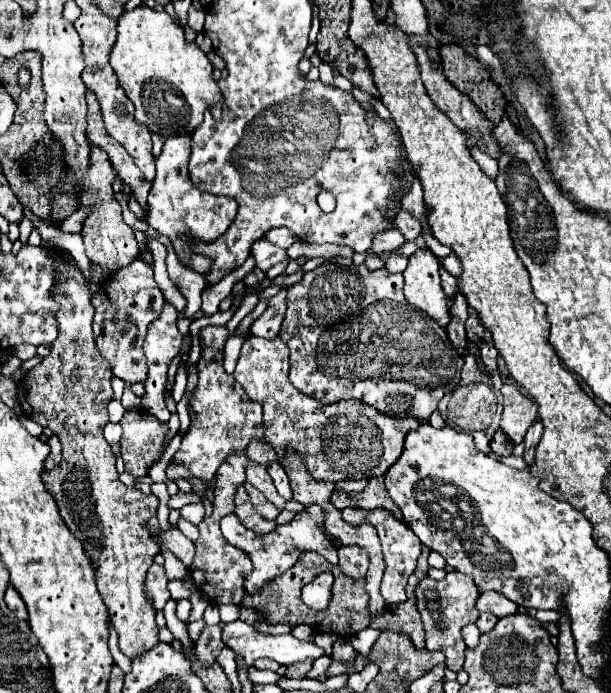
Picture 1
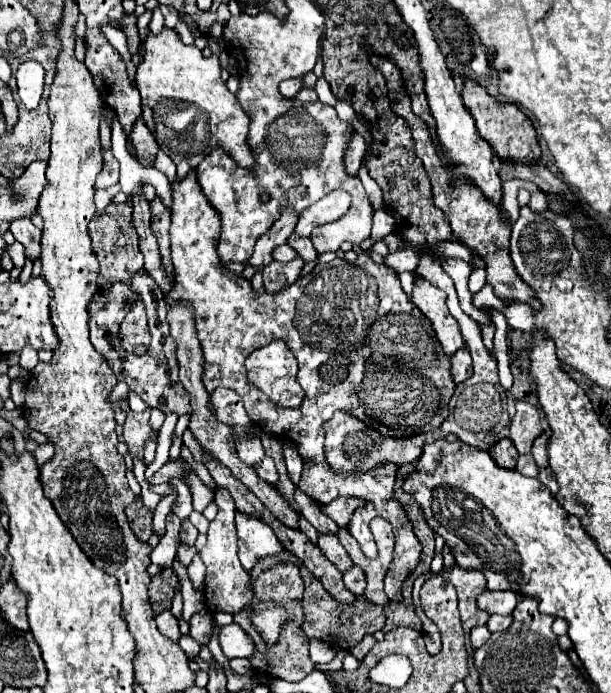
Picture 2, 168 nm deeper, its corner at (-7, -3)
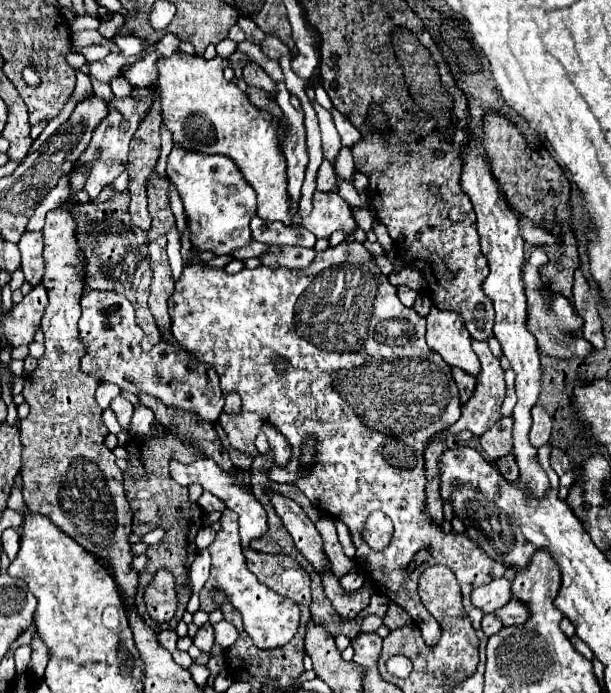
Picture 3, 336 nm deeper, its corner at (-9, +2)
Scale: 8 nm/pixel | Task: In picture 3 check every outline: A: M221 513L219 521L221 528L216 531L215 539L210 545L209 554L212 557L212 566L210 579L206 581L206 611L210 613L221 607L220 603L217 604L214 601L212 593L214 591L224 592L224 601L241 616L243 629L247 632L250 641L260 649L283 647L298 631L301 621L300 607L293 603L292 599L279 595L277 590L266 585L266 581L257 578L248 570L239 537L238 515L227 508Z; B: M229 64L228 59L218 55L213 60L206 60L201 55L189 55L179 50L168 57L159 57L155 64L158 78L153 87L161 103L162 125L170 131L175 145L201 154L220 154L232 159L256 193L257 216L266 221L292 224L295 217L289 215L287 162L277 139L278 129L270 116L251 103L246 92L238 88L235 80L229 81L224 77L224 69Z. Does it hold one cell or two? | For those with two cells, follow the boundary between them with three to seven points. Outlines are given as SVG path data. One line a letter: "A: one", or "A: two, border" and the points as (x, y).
A: one
B: one

